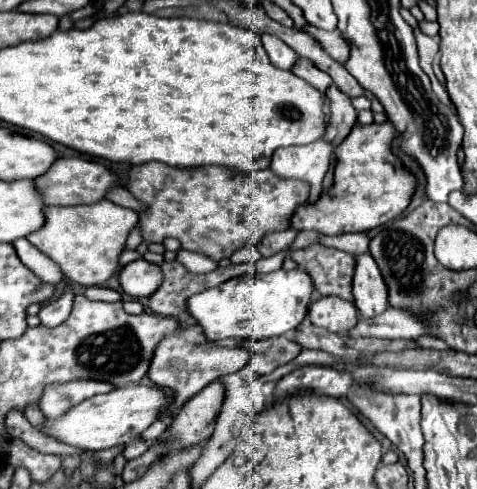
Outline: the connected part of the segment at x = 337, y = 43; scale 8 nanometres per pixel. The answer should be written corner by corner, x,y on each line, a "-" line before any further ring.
306,23
302,27
302,31
312,35
320,43
320,47
324,47
324,51
328,51
330,57
334,57
338,63
346,63
346,55
350,55
350,51
348,51
350,47
348,47
346,39
342,39
342,33
338,29
322,31
322,29
310,27
310,23

